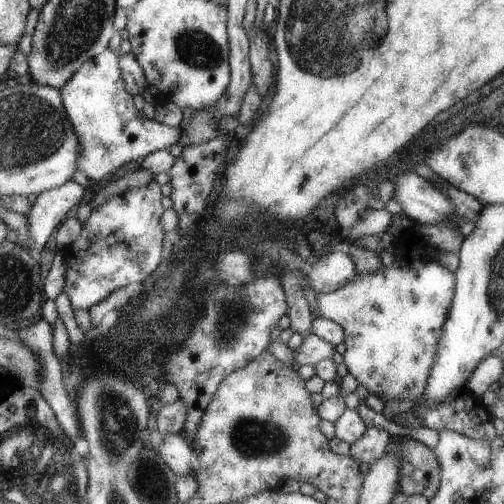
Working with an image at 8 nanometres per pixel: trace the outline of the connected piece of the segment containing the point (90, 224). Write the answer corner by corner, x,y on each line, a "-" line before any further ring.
154,180
146,187
129,189
91,211
77,239
79,242
91,242
89,248
75,250
71,256
67,256
64,292
69,294
75,311
89,310
103,302
115,289
130,282
142,282
162,260
164,230
161,216
165,209
161,204
161,188

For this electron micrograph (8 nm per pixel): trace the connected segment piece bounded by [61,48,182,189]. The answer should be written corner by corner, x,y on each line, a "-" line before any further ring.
111,48
85,62
61,90
68,117
81,139
82,152
73,180
86,189
98,188
100,179
109,172
157,149
169,148
182,137
179,127
164,125
159,119
147,120
142,111
133,107
120,67
120,54

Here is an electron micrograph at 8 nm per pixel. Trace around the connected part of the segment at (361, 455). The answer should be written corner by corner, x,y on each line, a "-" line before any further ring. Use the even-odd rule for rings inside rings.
367,427
357,441
349,445
349,454
357,464
375,462
384,455
390,442
390,435
381,427

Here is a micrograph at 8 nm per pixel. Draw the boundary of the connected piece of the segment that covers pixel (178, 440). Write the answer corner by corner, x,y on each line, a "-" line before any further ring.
178,434
164,435
162,442
153,453
173,470
176,477
190,475
198,469
196,454
186,440

